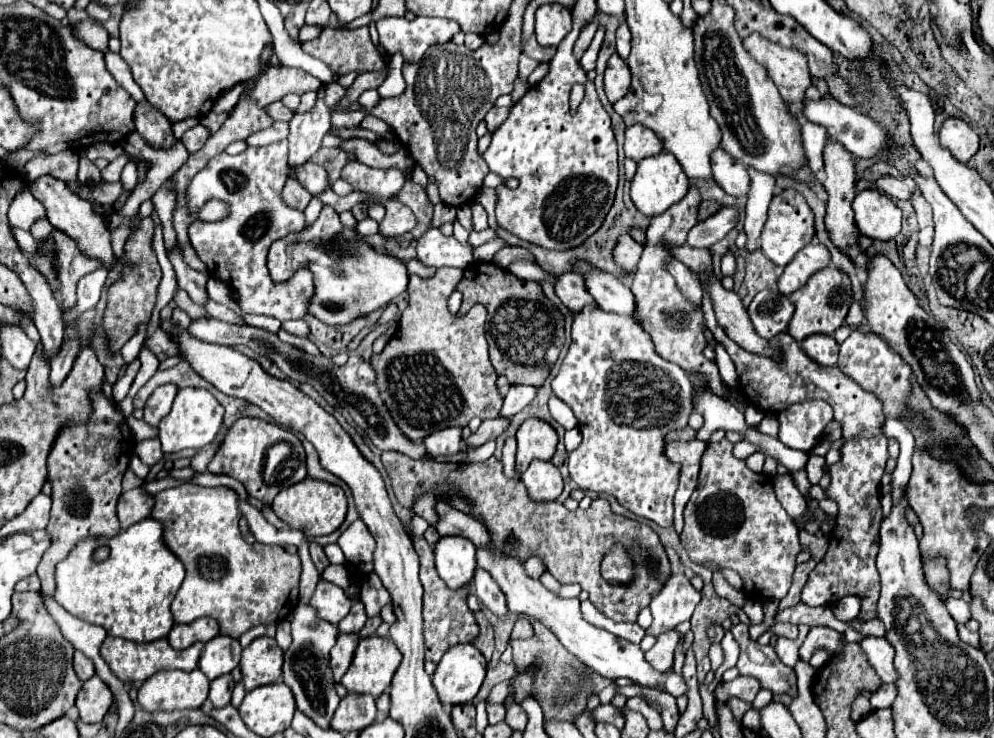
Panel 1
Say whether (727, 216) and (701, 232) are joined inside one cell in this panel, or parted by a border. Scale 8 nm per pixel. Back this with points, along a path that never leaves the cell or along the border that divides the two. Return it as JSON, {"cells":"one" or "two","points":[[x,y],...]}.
{"cells":"one","points":[[714,224]]}

